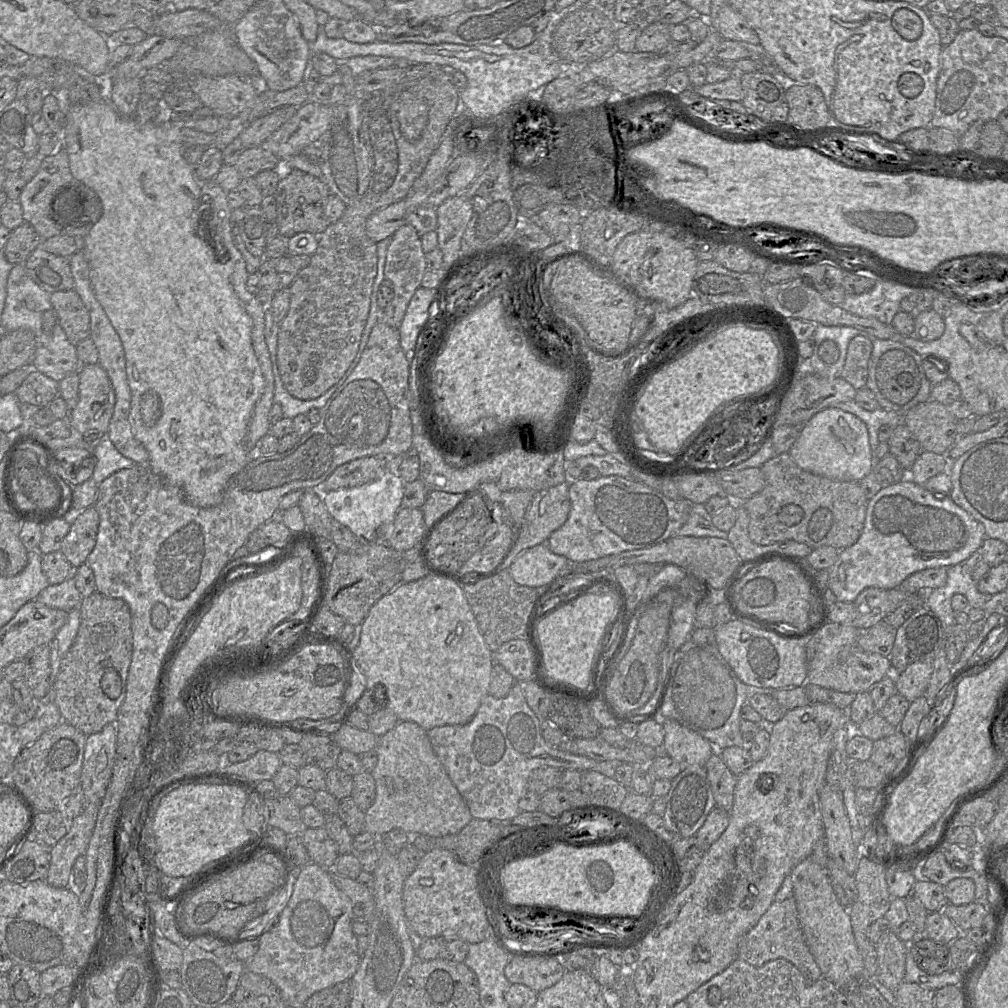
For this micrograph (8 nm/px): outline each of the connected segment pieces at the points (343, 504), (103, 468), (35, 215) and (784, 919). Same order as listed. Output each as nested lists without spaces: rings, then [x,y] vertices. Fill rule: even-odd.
[[[389,468],[377,480],[354,487],[343,487],[321,492],[322,500],[330,516],[348,527],[359,544],[388,545],[393,531],[394,518],[401,508],[405,483],[394,469]]]
[[[107,437],[95,446],[93,456],[96,458],[96,466],[92,480],[97,484],[101,484],[109,476],[122,469],[132,468],[136,465],[133,460],[124,457]]]
[[[58,147],[53,154],[42,158],[38,172],[26,183],[18,201],[23,209],[24,222],[32,225],[42,240],[58,235],[68,235],[82,240],[89,233],[92,226],[100,219],[103,211],[102,202],[97,193],[72,176],[68,153],[64,147]],[[67,188],[75,189],[81,197],[84,197],[85,216],[88,216],[88,224],[77,228],[73,228],[72,225],[62,227],[53,220],[53,199],[59,192]]]
[[[793,896],[782,902],[774,901],[770,905],[758,923],[741,939],[738,945],[738,957],[755,967],[761,967],[766,962],[783,958],[791,962],[807,982],[815,982],[822,977],[821,969],[805,942]]]

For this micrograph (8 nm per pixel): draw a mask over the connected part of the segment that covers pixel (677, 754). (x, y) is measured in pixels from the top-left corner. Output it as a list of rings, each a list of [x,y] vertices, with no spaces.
[[[664,720],[663,728],[661,752],[677,761],[682,770],[689,766],[705,766],[713,754],[713,745],[708,740],[675,720]]]

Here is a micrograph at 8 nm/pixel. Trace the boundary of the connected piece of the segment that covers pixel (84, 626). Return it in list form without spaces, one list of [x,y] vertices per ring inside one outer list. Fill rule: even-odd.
[[[95,590],[82,598],[79,609],[80,626],[52,684],[52,699],[63,721],[91,735],[116,721],[126,694],[133,633],[130,608],[123,599],[107,597]]]

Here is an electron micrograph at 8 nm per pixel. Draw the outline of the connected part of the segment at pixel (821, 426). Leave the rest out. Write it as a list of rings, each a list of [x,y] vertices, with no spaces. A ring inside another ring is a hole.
[[[828,407],[801,427],[801,434],[789,450],[803,470],[832,480],[860,482],[872,472],[872,450],[866,424],[852,413]]]

